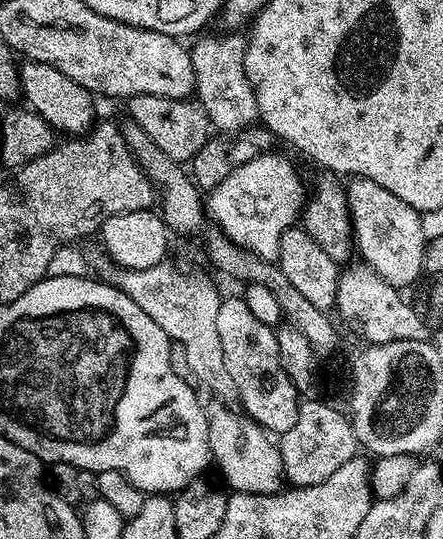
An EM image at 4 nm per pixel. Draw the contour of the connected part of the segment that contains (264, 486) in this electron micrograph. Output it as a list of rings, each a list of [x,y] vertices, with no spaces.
[[[215,403],[212,409],[206,410],[207,426],[209,427],[209,447],[211,448],[211,461],[223,472],[227,480],[226,488],[237,493],[256,493],[257,495],[269,495],[278,493],[284,488],[285,478],[283,475],[283,464],[279,454],[279,446],[273,440],[272,434],[262,429],[253,418],[238,408],[227,403]]]

